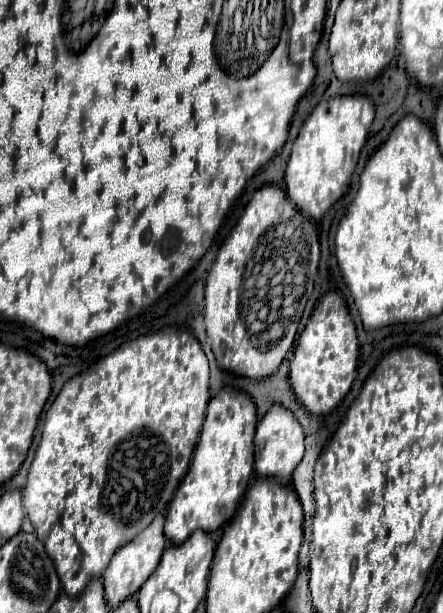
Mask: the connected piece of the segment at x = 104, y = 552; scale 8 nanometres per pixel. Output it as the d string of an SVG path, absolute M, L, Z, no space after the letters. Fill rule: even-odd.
M167 327L157 333L137 337L133 341L121 345L111 355L95 360L87 370L75 375L73 379L69 379L63 385L55 403L47 411L43 437L37 447L33 465L29 469L27 485L23 489L23 507L25 507L25 513L33 525L39 541L45 545L45 551L49 553L51 561L55 563L57 575L59 575L61 585L67 595L79 597L93 577L103 575L113 553L117 549L121 549L121 545L133 541L153 521L153 517L157 513L163 513L167 509L167 503L171 501L177 485L181 483L181 477L185 477L185 473L189 469L189 461L191 461L193 449L197 445L197 437L199 437L199 431L201 431L201 425L205 419L205 409L207 409L209 397L211 397L209 395L209 361L205 357L205 351L201 349L201 343L195 341L195 337L183 327Z

